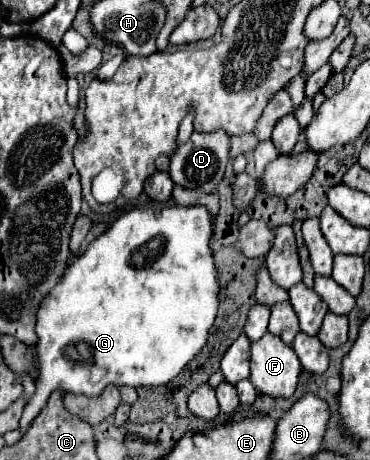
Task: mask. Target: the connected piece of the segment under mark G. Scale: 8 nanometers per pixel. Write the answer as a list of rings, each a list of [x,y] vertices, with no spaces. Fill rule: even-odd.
[[[166,204],[162,208],[130,210],[66,268],[62,280],[44,298],[38,310],[38,380],[36,394],[26,404],[20,420],[22,432],[30,428],[48,396],[58,388],[63,392],[98,396],[108,384],[134,388],[160,386],[168,384],[198,356],[218,312],[220,284],[210,248],[212,222],[214,218],[204,206]],[[94,368],[106,368],[106,374],[92,380]]]

